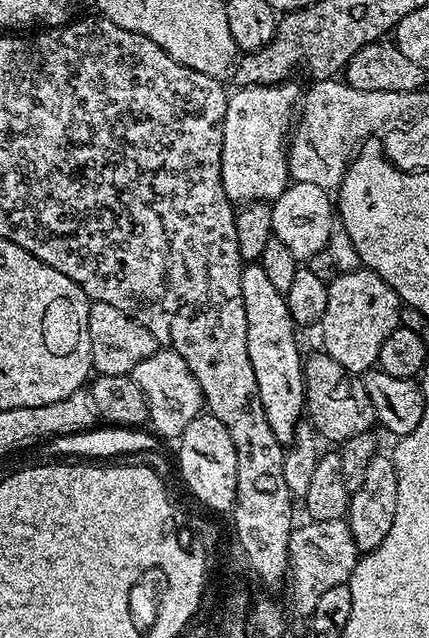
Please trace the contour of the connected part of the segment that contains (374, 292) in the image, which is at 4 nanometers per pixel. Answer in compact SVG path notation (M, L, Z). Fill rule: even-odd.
M363 266L354 272L339 273L327 281L327 286L326 314L322 314L318 325L320 340L324 343L321 344L323 351L327 352L330 358L334 358L334 362L338 362L338 366L342 366L349 374L363 374L379 361L382 342L386 342L386 338L390 338L390 334L394 334L394 330L401 327L401 298L377 272Z

